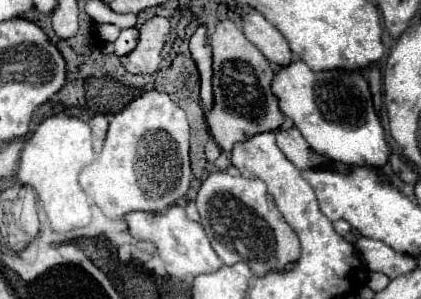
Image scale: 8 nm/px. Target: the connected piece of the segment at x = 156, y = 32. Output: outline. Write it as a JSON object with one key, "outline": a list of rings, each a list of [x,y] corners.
{"outline":[[[152,17],[140,29],[140,41],[134,51],[122,57],[122,65],[130,73],[156,73],[160,69],[160,51],[170,37],[166,17]]]}

